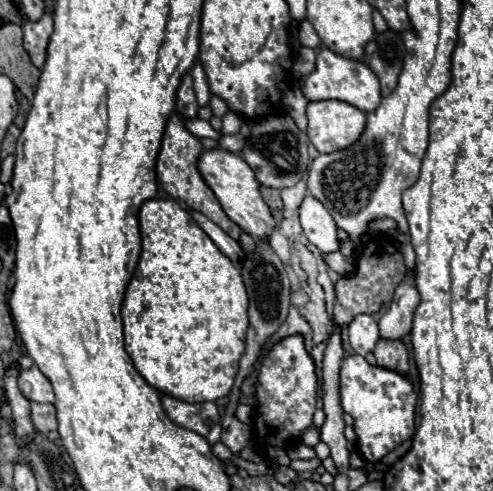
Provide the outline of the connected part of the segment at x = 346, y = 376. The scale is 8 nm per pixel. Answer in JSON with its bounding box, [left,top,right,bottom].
[340,355,416,463]

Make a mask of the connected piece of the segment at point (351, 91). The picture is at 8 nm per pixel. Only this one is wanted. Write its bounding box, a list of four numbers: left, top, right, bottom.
[302,47,380,113]

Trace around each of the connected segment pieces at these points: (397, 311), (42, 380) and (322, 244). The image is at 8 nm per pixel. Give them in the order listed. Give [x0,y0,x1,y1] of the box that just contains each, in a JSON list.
[[378,271,420,339],[18,365,54,403],[300,197,338,253]]

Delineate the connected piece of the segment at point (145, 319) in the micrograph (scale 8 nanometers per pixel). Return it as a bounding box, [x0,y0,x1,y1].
[124,199,248,403]

